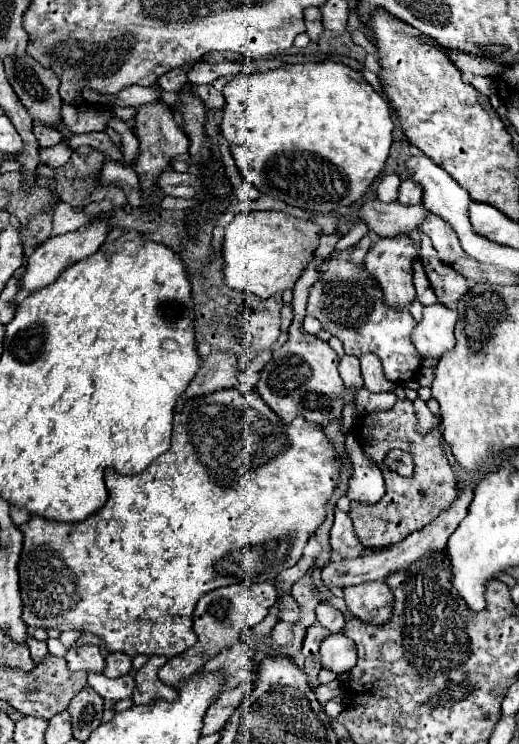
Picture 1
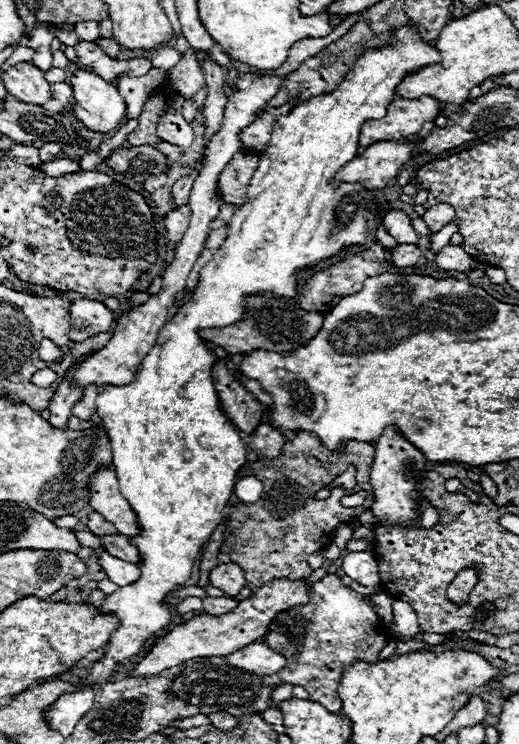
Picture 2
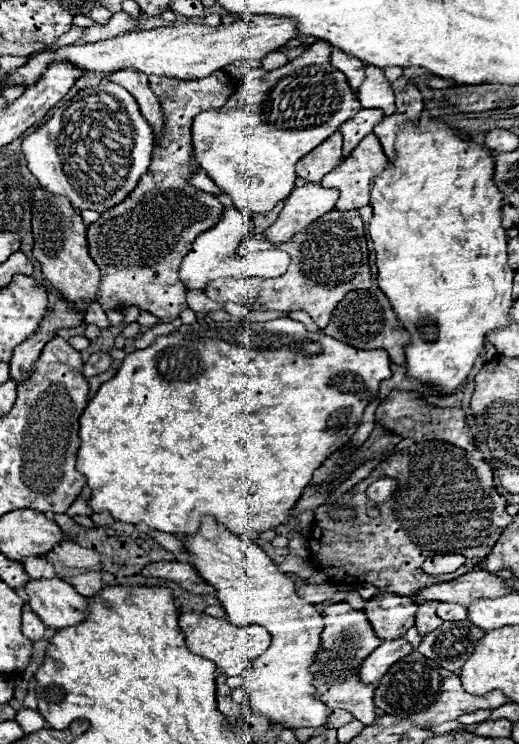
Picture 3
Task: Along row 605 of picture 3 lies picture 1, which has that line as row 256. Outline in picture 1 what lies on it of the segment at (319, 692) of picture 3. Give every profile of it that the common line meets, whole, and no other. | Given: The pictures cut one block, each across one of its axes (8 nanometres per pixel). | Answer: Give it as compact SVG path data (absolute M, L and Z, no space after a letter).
M352 248L344 252L332 252L326 264L322 264L324 278L310 288L306 314L318 318L324 330L340 338L346 354L352 356L362 356L364 352L378 354L386 378L404 384L416 378L422 366L420 354L416 352L416 346L412 344L410 338L416 322L408 310L394 310L384 306L378 284L366 274L366 270L358 268L348 260L350 250Z

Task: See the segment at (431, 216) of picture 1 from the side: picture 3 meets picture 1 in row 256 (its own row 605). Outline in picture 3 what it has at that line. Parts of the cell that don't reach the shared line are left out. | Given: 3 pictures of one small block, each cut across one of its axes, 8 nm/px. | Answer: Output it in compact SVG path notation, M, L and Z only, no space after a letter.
M440 602L436 614L438 614L442 620L450 620L450 622L458 622L458 620L466 620L466 618L468 618L466 606L448 604L448 602Z

